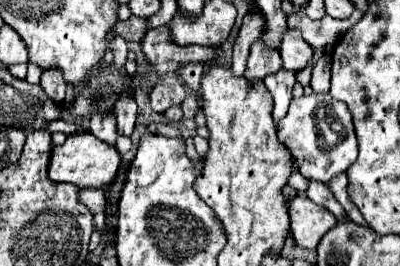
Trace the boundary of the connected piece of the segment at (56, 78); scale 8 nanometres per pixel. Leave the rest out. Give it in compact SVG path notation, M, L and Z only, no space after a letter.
M48 69L42 73L42 81L40 81L42 89L46 91L46 95L56 103L62 105L64 97L66 97L66 83L62 79L62 73L58 69Z

